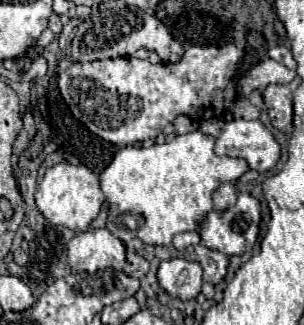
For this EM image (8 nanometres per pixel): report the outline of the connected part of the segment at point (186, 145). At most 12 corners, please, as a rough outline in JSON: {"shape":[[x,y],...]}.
{"shape":[[193,131],[121,147],[99,175],[123,243],[197,231],[249,169]]}

